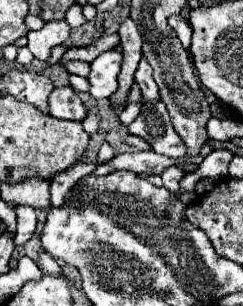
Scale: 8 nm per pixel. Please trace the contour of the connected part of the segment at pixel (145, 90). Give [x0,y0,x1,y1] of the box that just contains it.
[136,58,160,102]

